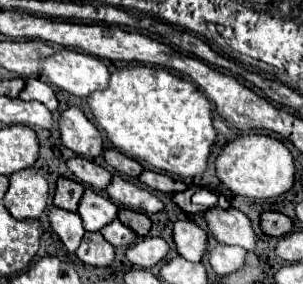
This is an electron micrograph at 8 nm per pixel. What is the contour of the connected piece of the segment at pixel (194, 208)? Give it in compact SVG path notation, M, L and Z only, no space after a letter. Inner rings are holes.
M190 187L190 189L182 191L182 193L174 193L172 199L174 199L174 203L176 203L180 209L184 209L186 213L204 213L204 207L202 207L202 205L194 205L194 203L190 201L196 191L198 191L198 187Z

